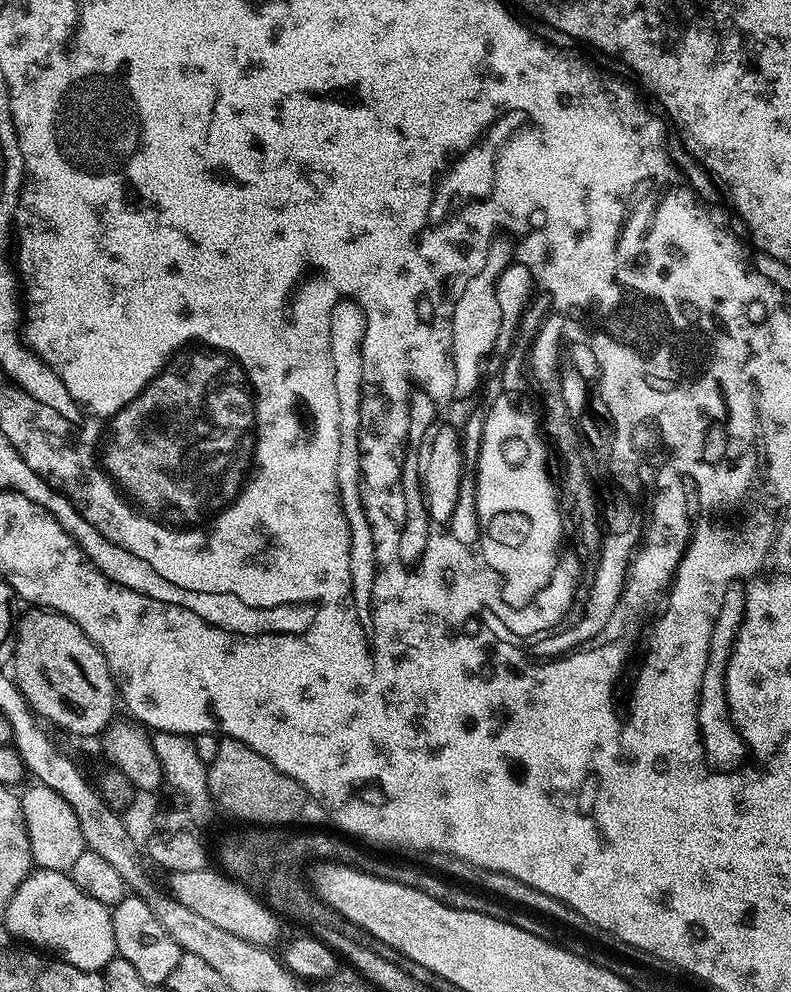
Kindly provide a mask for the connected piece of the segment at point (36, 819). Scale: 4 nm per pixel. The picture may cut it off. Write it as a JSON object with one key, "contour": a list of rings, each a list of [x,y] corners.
{"contour":[[[33,783],[31,787],[22,792],[20,809],[24,815],[26,834],[30,838],[32,863],[36,868],[71,873],[76,859],[86,851],[82,826],[78,826],[78,814],[74,814],[70,802],[66,802],[62,794],[54,794],[50,786]]]}

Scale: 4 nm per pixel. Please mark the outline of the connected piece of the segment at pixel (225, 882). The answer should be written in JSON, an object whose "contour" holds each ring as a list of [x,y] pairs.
{"contour":[[[206,867],[202,870],[177,872],[174,878],[169,879],[172,881],[169,882],[167,891],[172,899],[177,900],[187,909],[194,910],[194,914],[199,914],[202,918],[210,918],[210,922],[214,922],[214,926],[220,927],[221,930],[230,930],[230,934],[251,944],[271,945],[271,940],[280,932],[281,921],[277,914],[243,885],[229,880],[224,872],[212,871],[211,867]]]}

